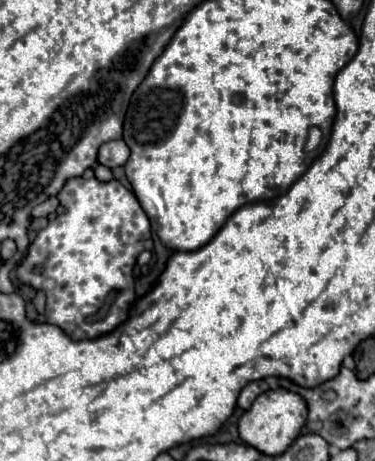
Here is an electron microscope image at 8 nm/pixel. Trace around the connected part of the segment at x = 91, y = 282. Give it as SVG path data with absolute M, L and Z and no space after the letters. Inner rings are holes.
M74 177L66 181L58 199L68 213L58 215L38 233L28 255L18 265L18 277L28 285L46 291L46 319L50 323L62 327L72 339L94 339L116 329L128 317L128 309L136 299L132 267L142 249L152 249L150 221L138 199L116 179L100 183L98 179Z

